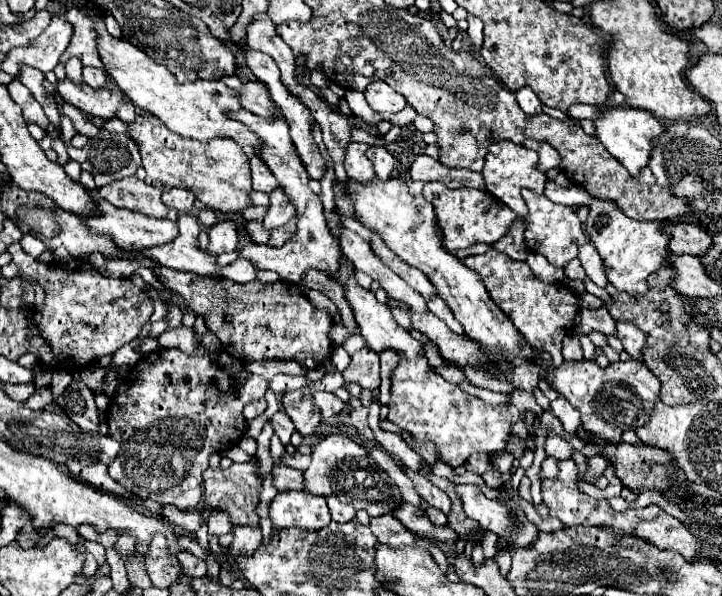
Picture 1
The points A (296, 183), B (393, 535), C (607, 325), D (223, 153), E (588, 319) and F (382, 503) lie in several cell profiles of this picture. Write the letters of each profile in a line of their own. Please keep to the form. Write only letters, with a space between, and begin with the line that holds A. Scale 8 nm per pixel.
A
B
C E
D
F

